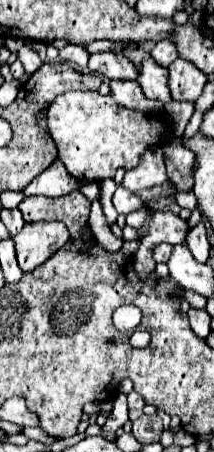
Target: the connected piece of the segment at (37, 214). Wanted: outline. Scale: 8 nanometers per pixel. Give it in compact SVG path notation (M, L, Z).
M76 189L62 197L24 197L18 205L24 221L60 221L68 227L70 233L78 233L90 213L90 201Z

